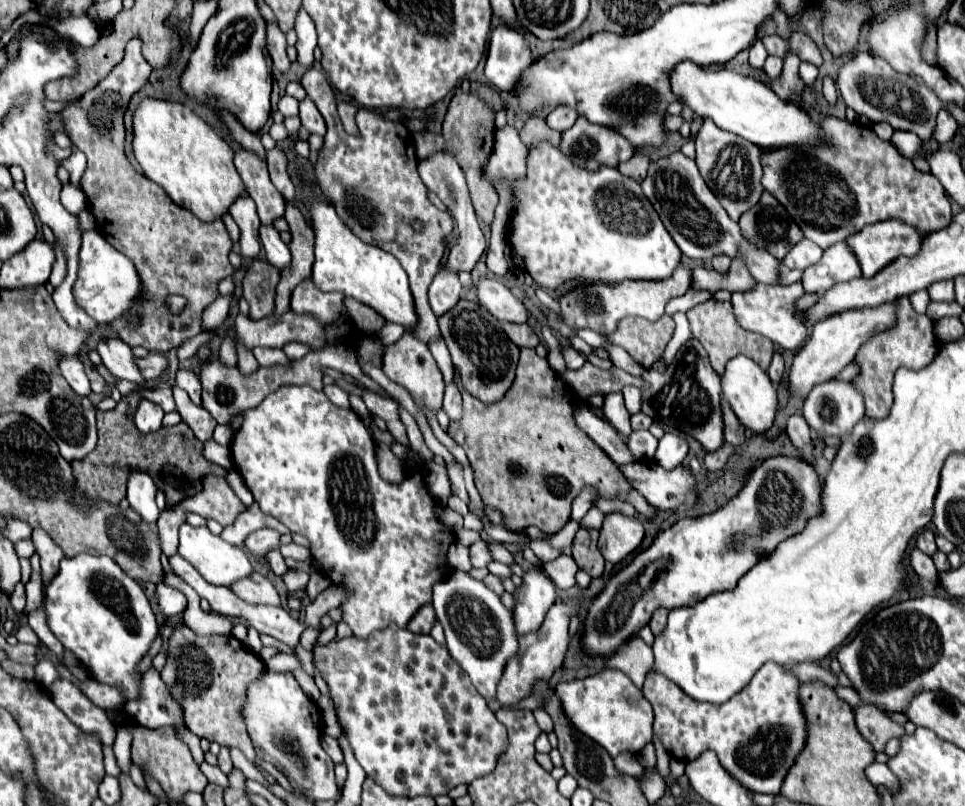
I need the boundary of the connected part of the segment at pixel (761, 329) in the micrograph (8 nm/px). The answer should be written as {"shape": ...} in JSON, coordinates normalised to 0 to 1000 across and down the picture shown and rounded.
{"shape":[[[828,350],[820,352],[820,355],[784,352],[782,360],[778,360],[778,362],[762,362],[758,375],[760,375],[762,395],[764,395],[768,407],[782,412],[782,414],[789,414],[813,434],[826,434],[836,419],[834,396],[824,380],[824,375],[832,365],[834,362],[832,362],[832,355]]]}

